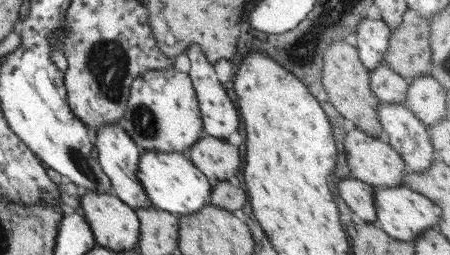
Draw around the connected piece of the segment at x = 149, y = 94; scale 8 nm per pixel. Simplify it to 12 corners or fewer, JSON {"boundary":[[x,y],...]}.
{"boundary":[[173,67],[132,80],[117,124],[141,150],[185,154],[205,134]]}

